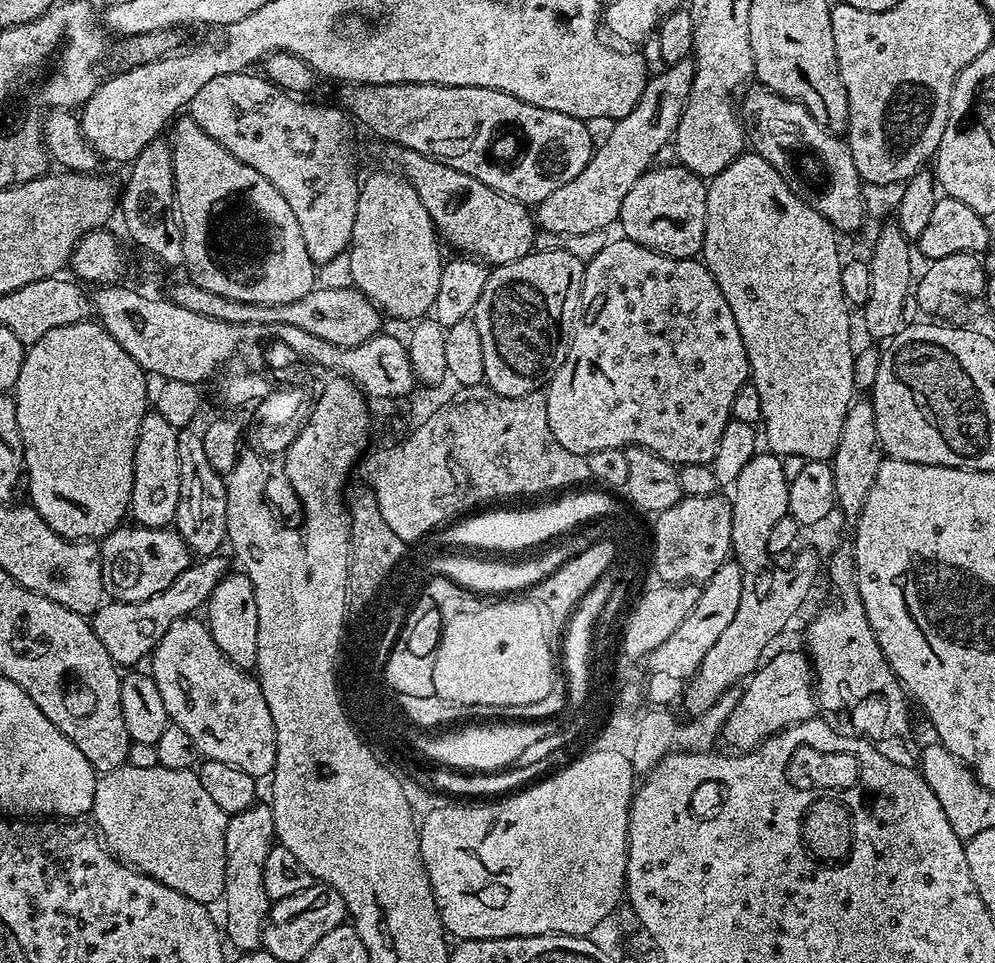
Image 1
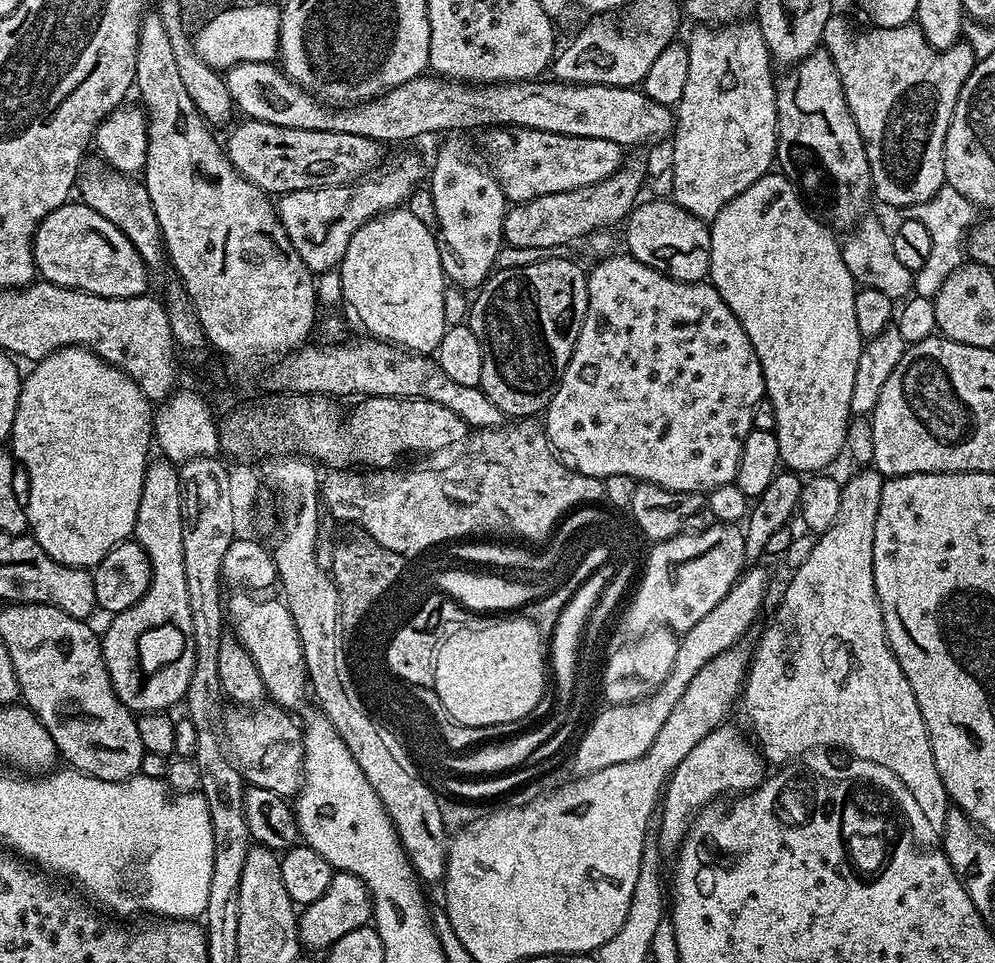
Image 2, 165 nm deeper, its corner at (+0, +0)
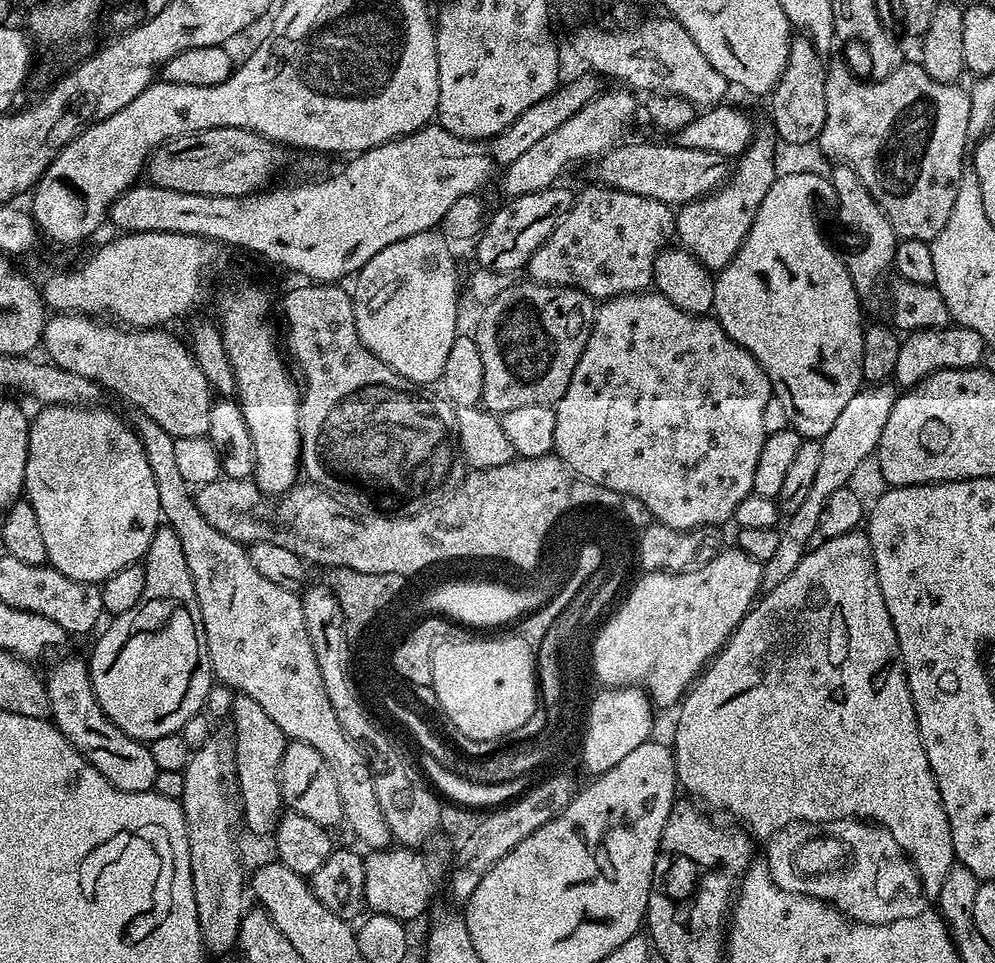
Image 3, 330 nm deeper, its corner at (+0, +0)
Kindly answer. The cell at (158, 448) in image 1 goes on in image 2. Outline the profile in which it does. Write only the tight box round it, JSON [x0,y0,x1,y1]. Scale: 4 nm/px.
[102,458,194,714]

